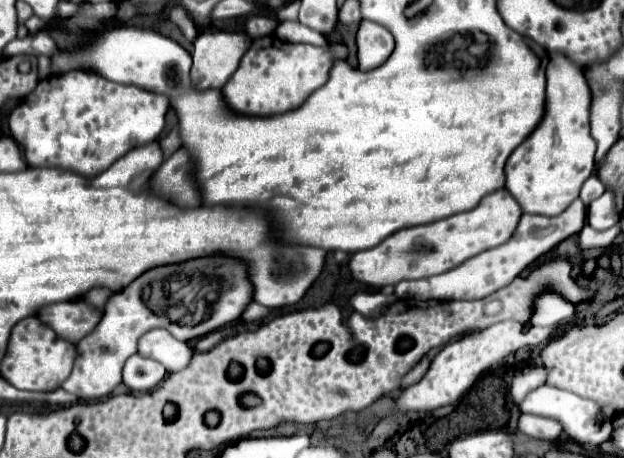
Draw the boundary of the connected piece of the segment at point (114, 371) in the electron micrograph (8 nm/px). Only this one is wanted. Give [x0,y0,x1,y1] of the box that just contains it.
[61,257,253,399]

